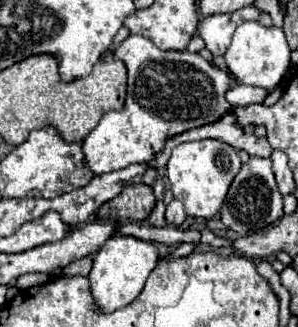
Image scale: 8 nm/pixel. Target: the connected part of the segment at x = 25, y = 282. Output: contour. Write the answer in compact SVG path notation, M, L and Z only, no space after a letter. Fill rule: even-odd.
M22 274L18 280L16 280L16 286L20 290L26 290L26 288L32 288L32 286L40 286L44 284L46 280L50 280L52 274Z

